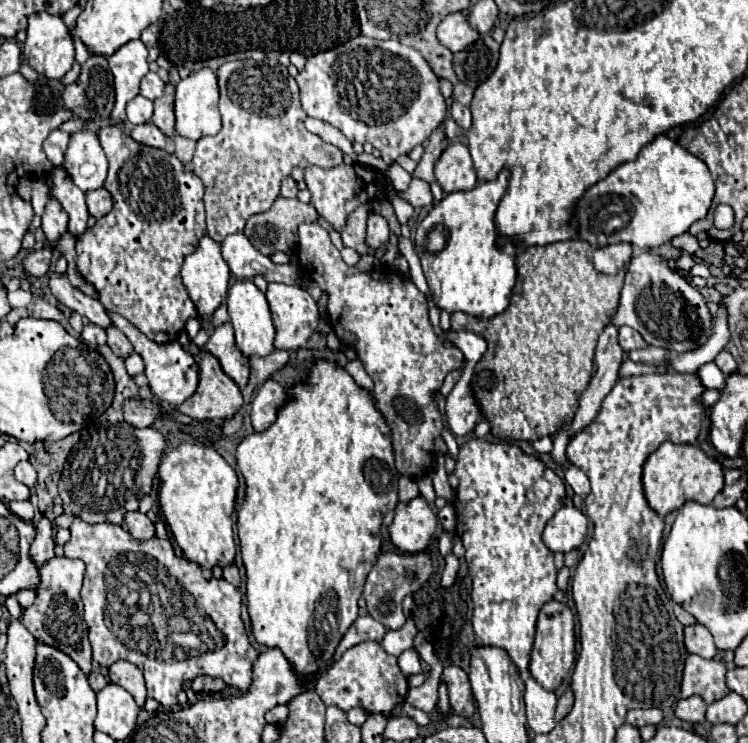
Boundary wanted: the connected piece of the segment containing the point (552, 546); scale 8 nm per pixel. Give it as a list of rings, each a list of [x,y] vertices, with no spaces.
[[[563,506],[547,522],[543,542],[551,552],[569,552],[583,544],[587,534],[587,518],[575,506]]]

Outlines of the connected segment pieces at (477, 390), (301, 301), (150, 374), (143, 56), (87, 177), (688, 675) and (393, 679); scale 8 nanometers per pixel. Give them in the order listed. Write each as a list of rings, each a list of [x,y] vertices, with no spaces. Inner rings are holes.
[[[565,240],[547,246],[527,246],[517,254],[517,286],[513,290],[511,306],[493,318],[475,318],[463,312],[451,314],[451,326],[457,330],[471,330],[487,340],[487,354],[475,366],[471,380],[473,396],[481,414],[491,424],[491,434],[499,440],[537,440],[551,436],[573,418],[577,400],[593,374],[595,340],[609,324],[609,316],[617,306],[623,288],[625,271],[617,276],[599,274],[593,268],[593,248],[581,240]]]
[[[271,282],[267,286],[267,302],[271,308],[271,318],[273,318],[273,326],[275,326],[275,348],[279,350],[299,350],[301,346],[305,346],[305,342],[309,340],[309,336],[315,332],[317,322],[319,322],[319,310],[317,304],[313,302],[313,298],[307,294],[307,290],[299,288],[299,286],[287,286],[287,284],[277,284]]]
[[[109,312],[109,316],[113,316],[115,326],[131,340],[135,352],[143,358],[145,376],[147,376],[149,388],[151,388],[151,392],[153,392],[153,396],[157,400],[173,404],[173,406],[179,406],[187,398],[193,396],[193,392],[197,390],[197,384],[199,384],[199,364],[197,364],[197,360],[177,340],[169,342],[169,344],[155,344],[143,332],[139,332],[133,324],[129,324],[123,316],[113,314],[113,312]]]
[[[131,40],[109,56],[109,66],[115,76],[115,106],[111,122],[123,124],[127,120],[125,108],[139,94],[139,82],[149,72],[147,48],[141,40]]]
[[[87,128],[71,134],[63,168],[67,170],[75,186],[83,192],[101,188],[107,176],[107,158],[97,134]]]
[[[689,654],[685,660],[681,696],[689,698],[699,694],[707,704],[729,694],[725,684],[725,664],[721,660],[705,660],[697,654]]]
[[[361,642],[349,648],[315,684],[315,692],[325,702],[325,706],[337,706],[343,712],[351,708],[363,708],[369,714],[383,716],[389,716],[395,706],[405,702],[407,690],[407,676],[401,672],[397,658],[387,654],[379,642]]]

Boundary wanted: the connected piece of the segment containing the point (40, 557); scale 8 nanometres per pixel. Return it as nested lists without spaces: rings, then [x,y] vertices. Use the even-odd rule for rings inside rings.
[[[41,516],[37,520],[35,528],[37,528],[37,536],[35,536],[35,540],[33,540],[31,548],[29,548],[29,558],[31,558],[31,562],[37,568],[43,568],[43,564],[47,560],[55,558],[55,554],[53,554],[55,544],[53,544],[53,534],[51,534],[51,522],[49,522],[49,518]]]

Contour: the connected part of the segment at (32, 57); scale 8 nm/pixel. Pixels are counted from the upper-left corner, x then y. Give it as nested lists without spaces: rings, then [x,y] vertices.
[[[37,12],[29,16],[29,28],[27,28],[27,40],[23,46],[23,60],[37,70],[39,74],[47,78],[63,78],[71,66],[75,64],[75,46],[73,38],[69,34],[69,28],[61,20],[61,16],[53,16],[47,12]]]

